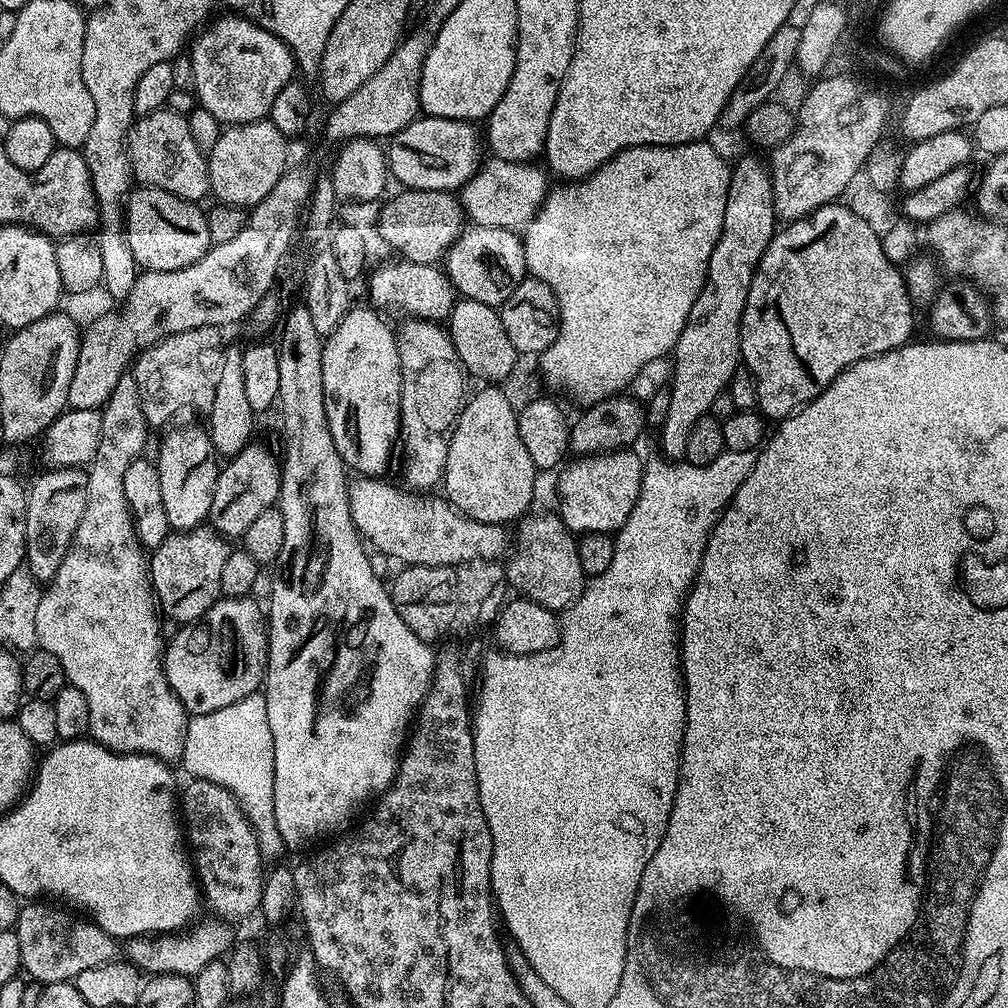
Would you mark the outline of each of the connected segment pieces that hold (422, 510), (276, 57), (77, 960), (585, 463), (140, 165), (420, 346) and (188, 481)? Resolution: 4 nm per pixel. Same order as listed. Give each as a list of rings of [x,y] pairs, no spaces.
[[[384,478],[356,479],[348,486],[354,526],[373,549],[376,547],[378,551],[401,560],[401,565],[425,564],[452,568],[468,566],[477,560],[500,562],[509,555],[509,529],[503,524],[470,520],[463,512],[456,511],[447,499],[427,500],[424,494],[404,493],[387,484]]]
[[[239,14],[224,15],[228,16],[213,19],[191,41],[192,88],[199,107],[210,110],[221,125],[249,124],[271,113],[274,98],[278,98],[282,86],[293,83],[296,62],[291,50],[262,26]]]
[[[25,903],[20,909],[14,929],[18,946],[22,950],[23,971],[29,972],[34,978],[32,980],[41,985],[75,981],[82,970],[113,963],[122,952],[117,937],[106,934],[106,930],[91,920],[60,908],[51,908],[48,904]]]
[[[636,450],[601,452],[599,456],[581,456],[573,461],[573,464],[563,465],[556,484],[556,492],[560,495],[560,521],[573,534],[619,532],[638,502],[645,461],[640,460]]]
[[[165,106],[133,119],[126,151],[137,185],[166,190],[178,198],[193,202],[203,201],[203,196],[209,195],[212,183],[208,173],[208,157],[190,135],[188,117]]]
[[[409,319],[398,328],[396,345],[400,359],[400,435],[399,443],[404,443],[404,480],[412,490],[428,490],[441,483],[444,478],[448,438],[452,427],[466,403],[464,380],[466,373],[460,364],[458,354],[454,350],[454,342],[447,331],[439,323],[431,320]]]
[[[206,434],[170,436],[161,446],[160,453],[154,456],[158,479],[162,482],[162,506],[166,506],[169,529],[187,532],[201,527],[209,519],[215,482],[222,469],[220,464],[216,465],[216,460],[217,453]]]

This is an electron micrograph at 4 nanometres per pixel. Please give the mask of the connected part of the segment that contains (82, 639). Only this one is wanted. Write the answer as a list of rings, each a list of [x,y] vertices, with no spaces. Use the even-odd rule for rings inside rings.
[[[132,374],[118,378],[118,386],[114,386],[114,394],[110,394],[100,417],[102,434],[98,450],[87,469],[86,514],[82,514],[72,546],[38,605],[37,645],[54,654],[54,658],[62,662],[67,683],[86,694],[86,702],[90,702],[91,739],[114,752],[143,752],[145,756],[156,756],[165,762],[179,761],[184,755],[190,713],[174,694],[170,682],[166,682],[162,640],[160,644],[161,617],[152,590],[150,560],[136,536],[126,490],[122,490],[126,469],[130,462],[141,459],[143,452],[140,451],[150,433],[139,404],[138,383]]]

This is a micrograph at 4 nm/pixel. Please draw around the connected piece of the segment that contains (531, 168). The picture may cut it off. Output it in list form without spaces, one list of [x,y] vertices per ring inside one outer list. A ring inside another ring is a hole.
[[[485,159],[459,193],[458,199],[464,216],[481,228],[520,230],[531,224],[536,213],[544,207],[545,197],[550,191],[545,169],[535,168],[536,166],[532,162],[519,164],[509,160]]]

